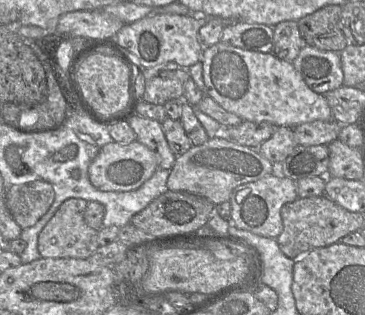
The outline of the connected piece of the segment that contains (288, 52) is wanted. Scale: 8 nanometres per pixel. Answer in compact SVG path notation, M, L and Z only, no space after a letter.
M283 21L273 28L274 47L272 54L279 59L293 62L305 44L297 21Z

